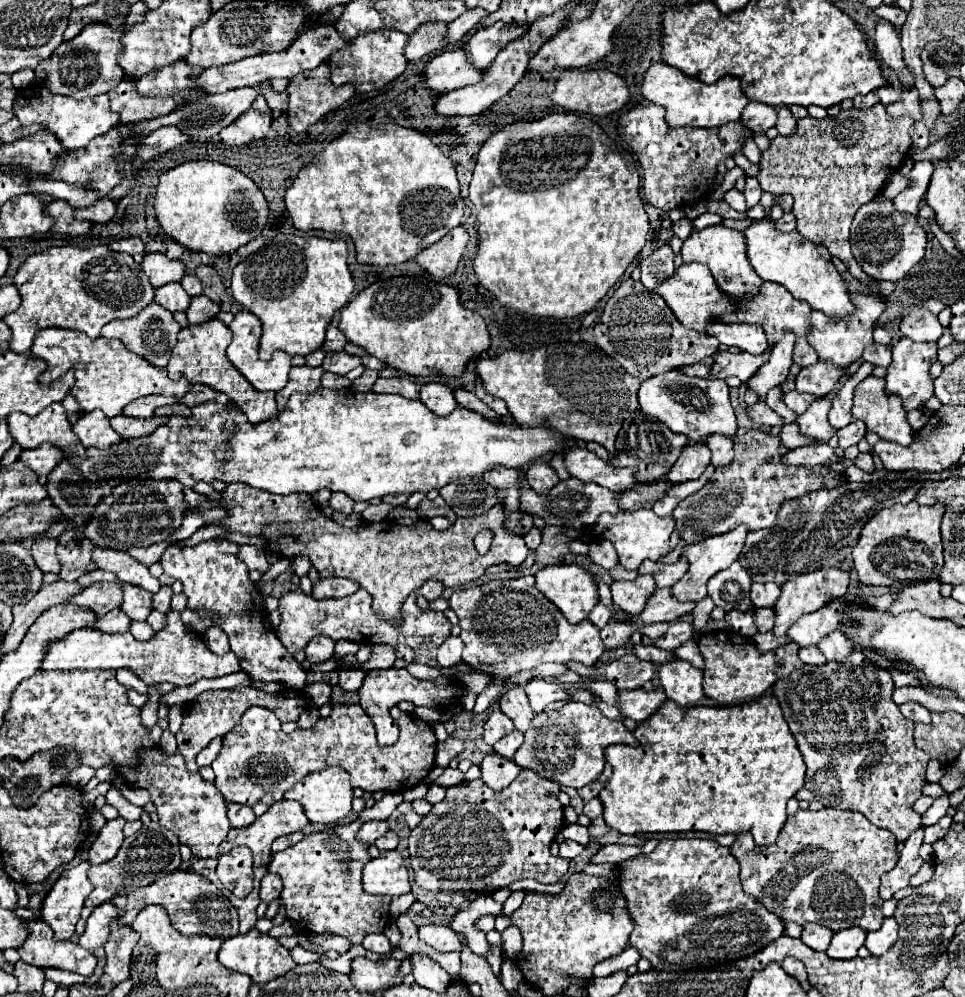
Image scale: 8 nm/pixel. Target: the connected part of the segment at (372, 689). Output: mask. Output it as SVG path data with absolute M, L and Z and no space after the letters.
M388 668L388 670L370 670L364 678L364 684L358 694L360 694L358 704L372 718L378 744L384 747L394 744L399 737L398 724L389 715L392 706L396 706L402 700L414 702L416 706L430 706L430 708L458 706L458 704L462 704L464 688L450 676L438 676L436 680L418 680L406 668Z

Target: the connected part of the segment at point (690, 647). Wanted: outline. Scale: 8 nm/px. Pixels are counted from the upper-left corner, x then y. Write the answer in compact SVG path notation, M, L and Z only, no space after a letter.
M688 640L688 642L684 642L680 648L676 648L676 656L682 658L682 660L688 660L690 664L694 664L694 666L698 666L698 668L704 666L704 660L702 660L702 656L700 656L700 652L698 652L696 640Z

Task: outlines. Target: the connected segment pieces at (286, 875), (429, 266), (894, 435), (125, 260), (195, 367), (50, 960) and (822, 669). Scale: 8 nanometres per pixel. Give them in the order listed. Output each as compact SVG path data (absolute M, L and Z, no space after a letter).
M386 792L380 802L372 808L364 808L356 822L334 826L324 832L306 836L302 842L290 846L284 852L276 852L270 862L270 872L278 874L284 882L282 904L288 920L300 930L324 936L346 936L354 944L362 944L364 936L382 932L390 920L391 896L368 896L360 884L362 868L370 860L370 844L356 840L356 832L368 820L380 820L392 816L396 806L402 802L400 792Z
M456 226L450 230L440 242L422 250L414 260L422 266L428 274L436 278L446 278L456 272L456 266L462 258L462 252L468 244L468 232L464 226Z
M868 376L854 392L854 418L866 422L868 432L878 434L882 440L892 440L902 446L912 442L912 428L906 420L906 410L900 396L886 394L886 380Z
M94 246L94 248L48 248L44 252L28 256L14 276L14 284L22 296L22 304L16 312L8 314L4 322L12 330L10 348L16 354L28 354L34 342L36 332L44 328L68 328L88 334L90 338L98 338L104 324L116 318L134 318L142 308L154 302L154 286L150 284L148 276L142 272L142 266L130 256L122 252L112 252L108 246Z
M212 318L206 324L200 326L188 326L180 332L178 344L172 350L172 360L168 362L168 376L172 380L186 378L190 384L206 384L214 388L216 392L224 392L226 396L232 398L232 402L248 416L250 424L260 424L266 420L272 420L278 416L278 406L276 406L276 392L258 392L252 388L252 384L246 382L246 378L234 368L234 364L226 358L226 348L230 344L232 332L230 328L218 320Z
M36 918L26 922L28 938L18 948L20 960L26 964L32 964L36 968L60 968L78 972L82 976L92 976L96 958L90 950L84 950L78 944L72 942L56 942L52 928Z
M852 650L846 662L830 660L822 666L806 664L772 686L808 766L806 784L796 798L806 802L818 800L826 808L860 812L874 826L890 830L898 842L904 842L916 828L920 828L920 814L916 814L912 806L922 796L930 756L914 746L914 722L904 720L900 708L892 700L892 690L894 684L890 672L878 668L862 650Z

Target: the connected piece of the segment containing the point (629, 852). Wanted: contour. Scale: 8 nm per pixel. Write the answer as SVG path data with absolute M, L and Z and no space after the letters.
M610 844L610 846L604 846L598 850L598 854L592 858L594 864L602 864L602 862L610 862L614 866L630 860L630 858L636 858L642 854L642 848L640 846L622 846L622 844Z

